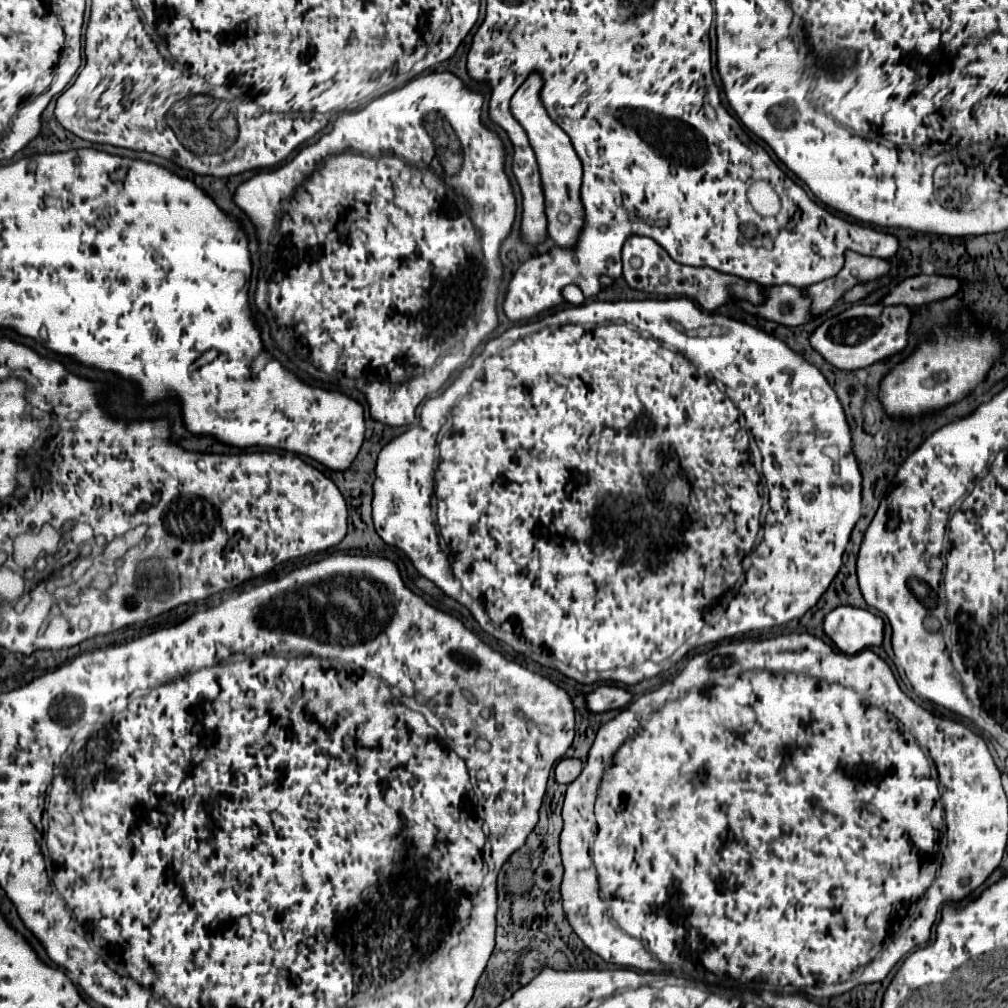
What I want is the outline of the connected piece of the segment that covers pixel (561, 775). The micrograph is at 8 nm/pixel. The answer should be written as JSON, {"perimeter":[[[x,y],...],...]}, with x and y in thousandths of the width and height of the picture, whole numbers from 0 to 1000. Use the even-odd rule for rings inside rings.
{"perimeter":[[[558,753],[552,759],[552,775],[554,777],[565,777],[571,773],[577,765],[577,755],[575,753]]]}

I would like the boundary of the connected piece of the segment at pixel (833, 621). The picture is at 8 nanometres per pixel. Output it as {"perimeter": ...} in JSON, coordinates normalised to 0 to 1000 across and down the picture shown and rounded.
{"perimeter":[[[843,600],[823,606],[815,622],[819,632],[825,634],[835,648],[843,650],[861,642],[871,642],[877,634],[877,616],[859,604]]]}

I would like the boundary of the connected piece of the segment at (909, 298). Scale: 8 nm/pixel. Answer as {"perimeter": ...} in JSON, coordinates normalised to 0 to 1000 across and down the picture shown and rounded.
{"perimeter":[[[909,273],[897,277],[881,295],[877,295],[877,303],[917,303],[925,299],[935,299],[948,293],[954,285],[950,275],[938,273]]]}

